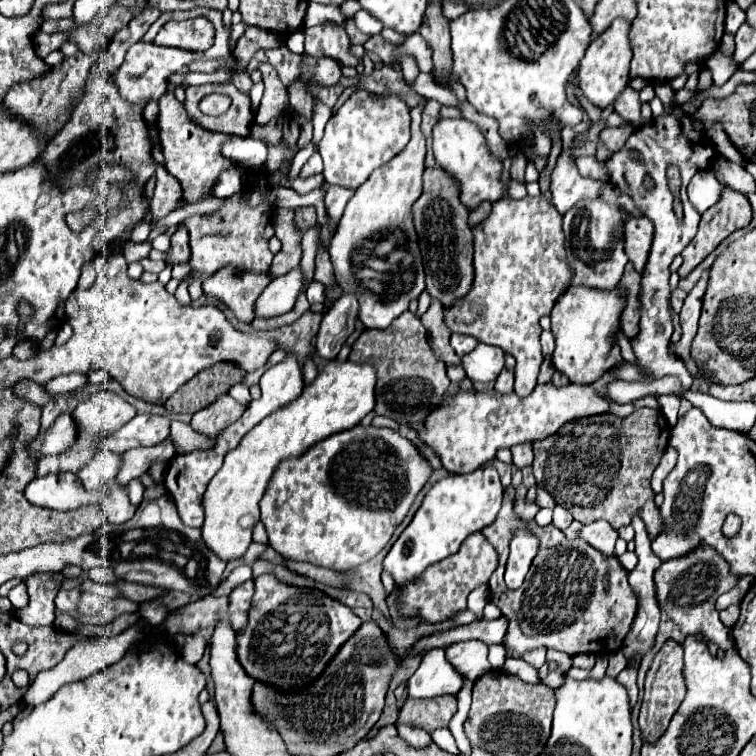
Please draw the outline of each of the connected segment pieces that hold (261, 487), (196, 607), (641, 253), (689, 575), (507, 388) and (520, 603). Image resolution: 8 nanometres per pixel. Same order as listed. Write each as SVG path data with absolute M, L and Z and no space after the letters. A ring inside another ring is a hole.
M350 360L326 362L316 380L308 384L292 404L266 416L242 438L236 450L226 454L222 468L204 492L206 520L202 526L202 538L218 558L226 562L236 560L248 550L252 542L252 528L260 520L258 502L280 460L300 456L312 444L358 426L362 418L374 410L374 386L376 372L372 366L354 364Z
M248 580L226 598L206 596L198 602L192 602L168 614L166 632L168 634L178 634L178 632L196 634L200 628L216 626L220 620L228 622L236 632L244 630L248 624L252 594L254 594L254 582Z
M624 214L624 230L626 230L626 254L634 268L642 274L646 266L646 256L650 254L650 240L654 238L652 222L642 216L634 218L632 214Z
M698 546L694 552L688 552L686 556L674 558L670 562L664 562L662 568L656 570L656 592L658 592L658 602L660 608L666 610L670 620L684 632L684 634L696 634L702 632L710 640L714 640L722 650L734 646L730 628L726 628L718 612L714 608L716 598L730 588L738 584L740 576L734 576L730 572L728 562L724 560L722 554L714 552L710 546Z
M504 368L500 372L500 376L496 378L496 382L494 382L494 390L500 392L500 394L510 394L512 388L514 388L514 372Z
M504 492L504 502L502 502L502 508L500 508L500 514L498 518L494 520L494 524L482 528L482 534L486 534L486 540L498 550L500 554L500 562L506 562L506 548L508 548L508 534L514 532L516 528L526 528L530 532L534 532L540 540L540 552L538 556L534 558L534 564L522 584L522 588L518 590L510 590L510 588L504 588L504 564L500 564L494 572L494 578L490 584L492 586L492 592L496 594L494 602L496 606L502 610L502 614L508 618L508 632L506 632L506 654L512 656L512 652L516 656L524 654L526 650L532 650L532 648L538 648L538 646L544 646L544 648L554 648L554 650L560 650L560 652L566 652L570 656L576 656L576 654L582 654L582 652L592 652L592 654L612 654L616 650L622 648L622 642L630 630L630 624L636 616L636 596L628 584L628 574L626 570L622 568L622 564L618 562L618 558L614 556L604 556L602 552L598 552L596 548L592 548L588 542L576 538L576 540L568 540L554 524L550 526L544 526L540 528L536 522L528 522L528 524L522 524L520 518L514 516L512 512L514 508L514 500L508 496L508 492ZM606 572L610 574L608 578L608 590L602 588L602 580L606 576Z

